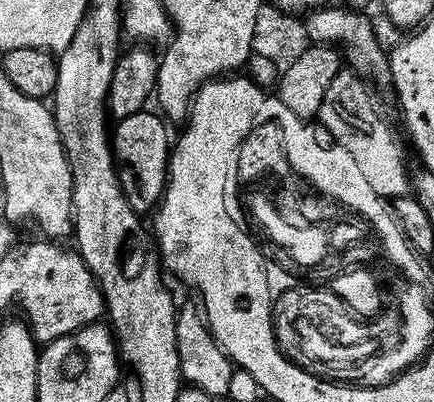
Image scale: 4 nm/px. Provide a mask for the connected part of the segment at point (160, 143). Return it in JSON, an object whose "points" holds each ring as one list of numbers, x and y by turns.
{"points":[[145,109,127,118,119,118,115,125,118,127,113,127,112,130,112,149,118,182,128,204,140,216,149,215,162,200,168,181,172,149,172,138,166,135,167,123,157,113,150,113,149,109]]}

